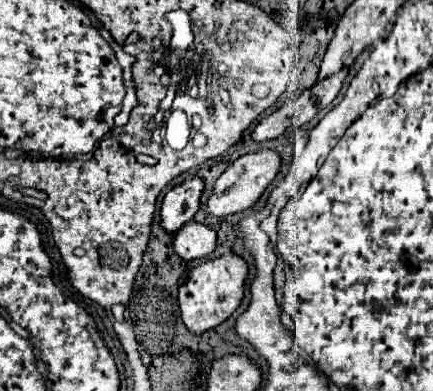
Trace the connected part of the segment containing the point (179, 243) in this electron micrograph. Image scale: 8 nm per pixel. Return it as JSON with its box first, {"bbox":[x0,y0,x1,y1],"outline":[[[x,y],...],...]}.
{"bbox":[172,221,216,261],"outline":[[[190,221],[174,235],[172,247],[174,247],[176,255],[180,255],[180,259],[184,259],[184,261],[202,259],[214,251],[216,231],[206,227],[204,223]]]}

